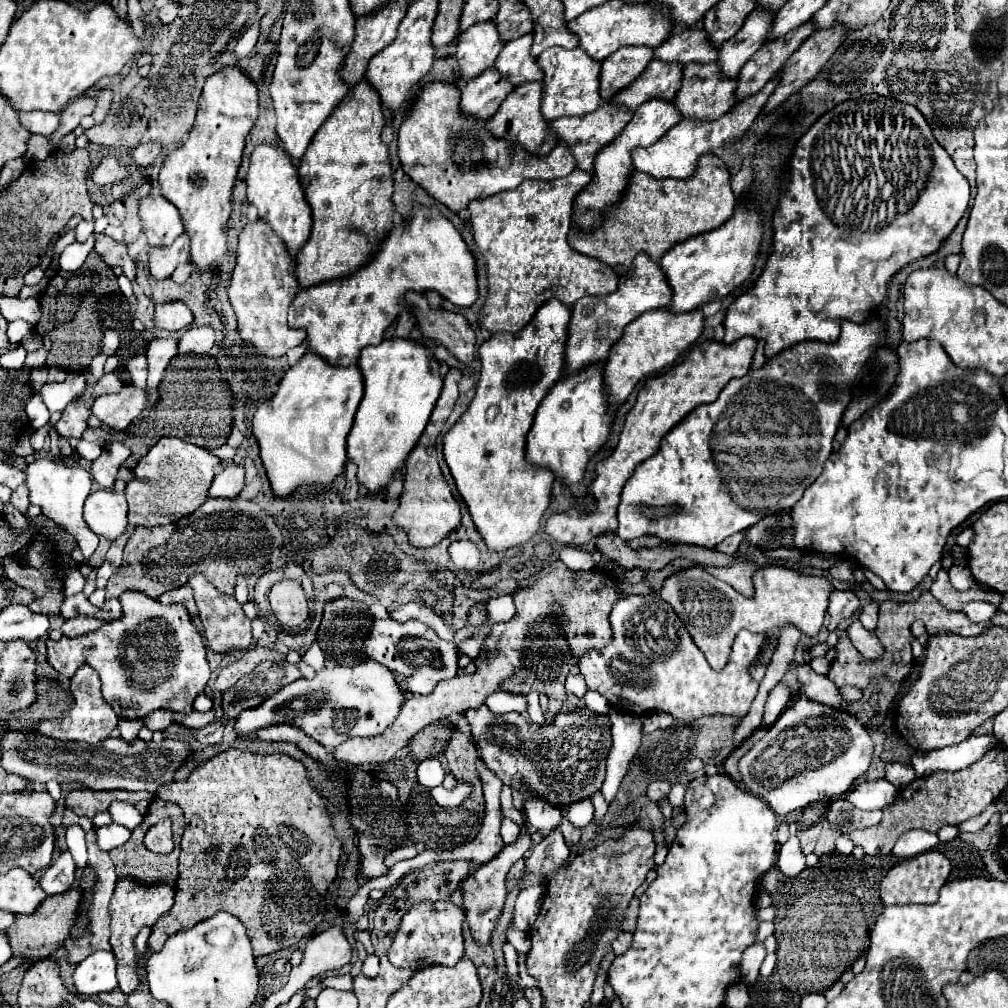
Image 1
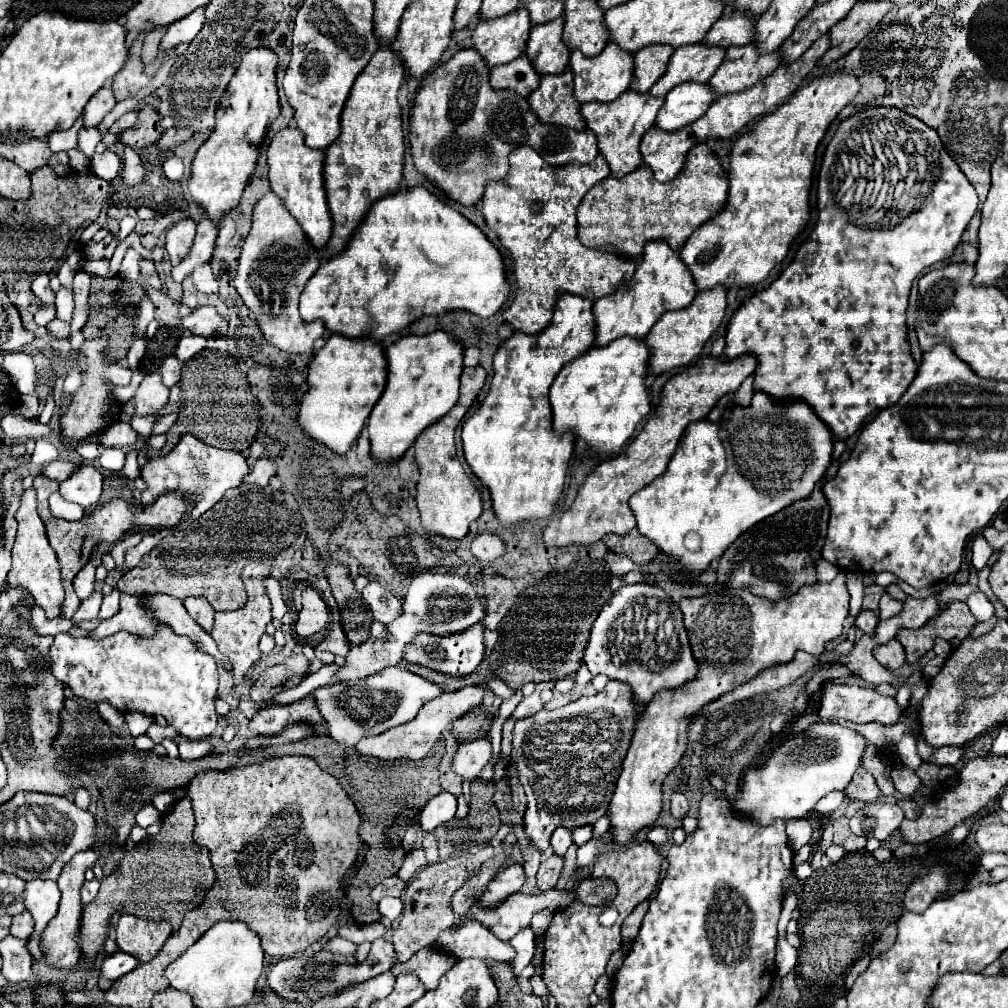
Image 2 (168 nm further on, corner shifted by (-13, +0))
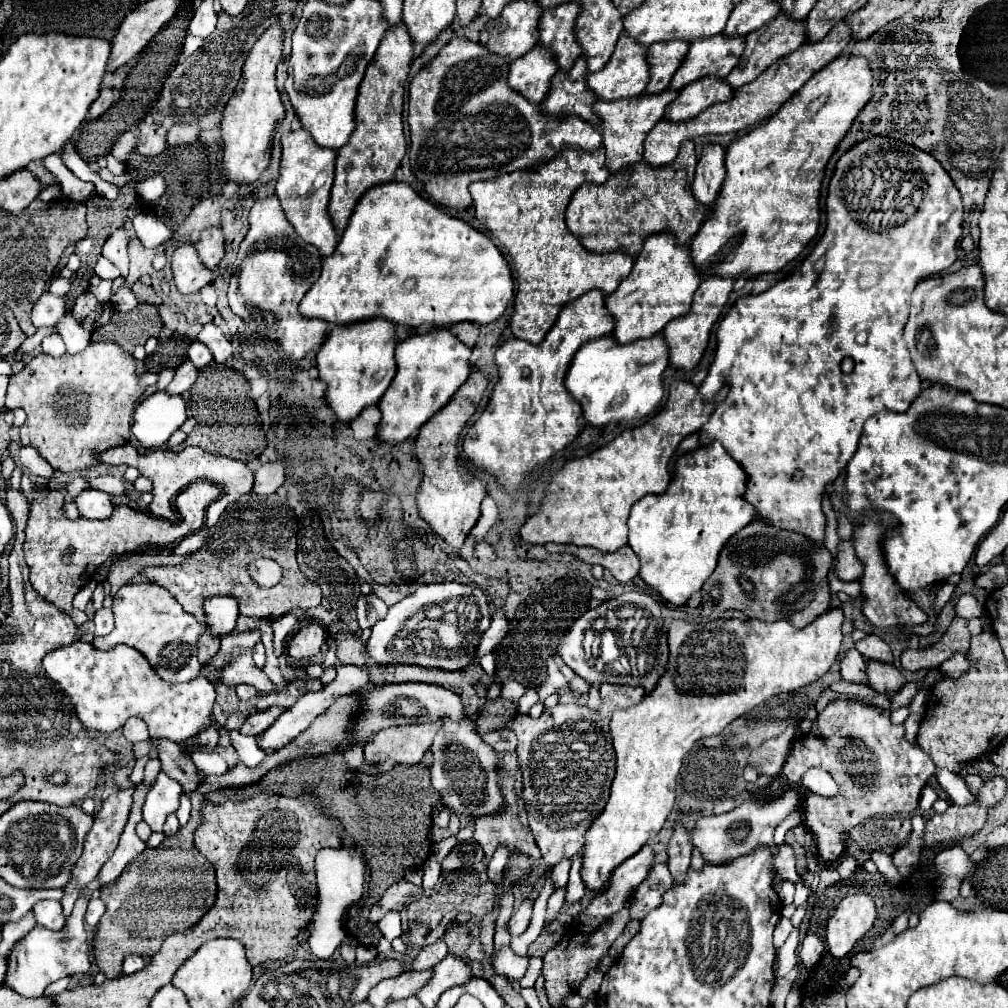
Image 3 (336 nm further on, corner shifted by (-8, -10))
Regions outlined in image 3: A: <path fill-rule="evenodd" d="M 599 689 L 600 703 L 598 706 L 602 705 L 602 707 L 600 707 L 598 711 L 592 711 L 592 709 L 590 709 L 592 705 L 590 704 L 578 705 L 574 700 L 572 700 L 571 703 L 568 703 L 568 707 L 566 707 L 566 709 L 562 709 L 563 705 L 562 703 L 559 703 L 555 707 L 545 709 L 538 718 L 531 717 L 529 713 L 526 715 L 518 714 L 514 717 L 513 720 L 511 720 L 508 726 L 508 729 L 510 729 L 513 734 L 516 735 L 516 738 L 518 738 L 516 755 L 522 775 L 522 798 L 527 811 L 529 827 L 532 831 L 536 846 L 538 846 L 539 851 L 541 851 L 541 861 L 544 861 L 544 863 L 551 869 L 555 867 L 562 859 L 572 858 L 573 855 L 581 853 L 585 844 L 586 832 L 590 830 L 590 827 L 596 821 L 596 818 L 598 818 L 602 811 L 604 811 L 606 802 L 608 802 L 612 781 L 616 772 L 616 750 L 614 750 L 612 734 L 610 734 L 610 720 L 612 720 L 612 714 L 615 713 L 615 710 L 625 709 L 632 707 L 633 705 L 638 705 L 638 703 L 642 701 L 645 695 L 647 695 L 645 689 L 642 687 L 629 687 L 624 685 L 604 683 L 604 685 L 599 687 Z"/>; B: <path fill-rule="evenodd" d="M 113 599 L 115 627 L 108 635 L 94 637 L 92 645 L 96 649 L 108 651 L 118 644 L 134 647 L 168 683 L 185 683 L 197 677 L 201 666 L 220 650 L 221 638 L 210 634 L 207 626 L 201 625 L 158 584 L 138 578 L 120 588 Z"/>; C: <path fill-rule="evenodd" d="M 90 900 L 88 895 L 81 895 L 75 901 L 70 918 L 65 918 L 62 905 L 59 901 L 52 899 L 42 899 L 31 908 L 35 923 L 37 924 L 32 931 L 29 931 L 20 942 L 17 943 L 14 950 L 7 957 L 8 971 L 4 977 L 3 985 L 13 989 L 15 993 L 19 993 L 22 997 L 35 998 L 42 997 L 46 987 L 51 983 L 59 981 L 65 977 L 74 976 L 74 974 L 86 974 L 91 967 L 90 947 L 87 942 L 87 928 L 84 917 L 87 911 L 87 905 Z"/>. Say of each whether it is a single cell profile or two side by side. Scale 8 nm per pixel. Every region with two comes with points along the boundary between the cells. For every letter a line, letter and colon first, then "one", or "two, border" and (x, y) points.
A: one
B: two, border (206, 630), (198, 636), (196, 641), (196, 655), (202, 664)
C: two, border (66, 919), (64, 925), (59, 930), (37, 925)

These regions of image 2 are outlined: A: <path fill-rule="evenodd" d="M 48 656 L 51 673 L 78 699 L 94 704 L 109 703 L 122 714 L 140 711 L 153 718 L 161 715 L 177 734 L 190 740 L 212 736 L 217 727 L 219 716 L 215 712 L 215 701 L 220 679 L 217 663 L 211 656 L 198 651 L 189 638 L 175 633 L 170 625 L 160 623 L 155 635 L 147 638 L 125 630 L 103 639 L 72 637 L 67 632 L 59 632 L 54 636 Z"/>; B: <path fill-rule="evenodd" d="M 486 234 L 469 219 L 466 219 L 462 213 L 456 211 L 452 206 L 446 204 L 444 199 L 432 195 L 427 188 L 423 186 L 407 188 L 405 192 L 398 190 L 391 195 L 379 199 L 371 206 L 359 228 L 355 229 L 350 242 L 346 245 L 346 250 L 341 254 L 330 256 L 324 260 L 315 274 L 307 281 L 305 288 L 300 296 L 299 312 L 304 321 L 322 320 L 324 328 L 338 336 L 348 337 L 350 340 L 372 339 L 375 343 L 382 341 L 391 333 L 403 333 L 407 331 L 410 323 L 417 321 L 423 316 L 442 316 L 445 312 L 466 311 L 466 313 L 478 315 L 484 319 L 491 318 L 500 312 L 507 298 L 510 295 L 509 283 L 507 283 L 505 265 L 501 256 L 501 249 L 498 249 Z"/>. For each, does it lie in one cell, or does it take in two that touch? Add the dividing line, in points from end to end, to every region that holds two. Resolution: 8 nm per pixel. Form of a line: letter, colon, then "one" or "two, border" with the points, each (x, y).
A: one
B: one

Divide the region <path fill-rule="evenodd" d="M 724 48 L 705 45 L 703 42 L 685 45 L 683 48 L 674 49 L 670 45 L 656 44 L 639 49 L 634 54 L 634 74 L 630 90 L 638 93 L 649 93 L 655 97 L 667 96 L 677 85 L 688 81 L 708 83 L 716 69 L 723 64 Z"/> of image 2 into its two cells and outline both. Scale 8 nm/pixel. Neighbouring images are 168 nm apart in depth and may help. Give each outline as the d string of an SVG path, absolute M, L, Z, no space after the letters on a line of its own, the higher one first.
M703 42L675 49L669 60L667 72L657 80L648 93L662 97L667 96L671 89L681 83L708 83L716 69L723 64L724 54L724 48L705 45Z
M656 44L639 49L634 54L634 74L630 90L647 93L665 72L673 52L670 45Z

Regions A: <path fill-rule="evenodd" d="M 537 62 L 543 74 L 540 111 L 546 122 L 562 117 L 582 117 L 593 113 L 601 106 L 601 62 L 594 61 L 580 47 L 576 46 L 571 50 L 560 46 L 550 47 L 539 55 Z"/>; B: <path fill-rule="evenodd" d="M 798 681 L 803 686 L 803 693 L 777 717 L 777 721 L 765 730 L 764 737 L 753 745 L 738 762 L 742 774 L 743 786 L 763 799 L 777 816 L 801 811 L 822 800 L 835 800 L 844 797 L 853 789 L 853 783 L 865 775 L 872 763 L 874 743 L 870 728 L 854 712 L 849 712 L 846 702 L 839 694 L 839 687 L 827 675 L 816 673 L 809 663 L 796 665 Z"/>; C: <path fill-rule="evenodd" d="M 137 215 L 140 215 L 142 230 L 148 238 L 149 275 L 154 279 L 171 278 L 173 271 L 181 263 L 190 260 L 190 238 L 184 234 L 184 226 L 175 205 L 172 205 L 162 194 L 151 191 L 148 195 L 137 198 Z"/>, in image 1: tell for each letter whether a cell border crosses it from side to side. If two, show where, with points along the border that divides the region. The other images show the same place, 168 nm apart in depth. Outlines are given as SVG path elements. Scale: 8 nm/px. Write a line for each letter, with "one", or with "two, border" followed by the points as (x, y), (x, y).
A: one
B: two, border (801, 694), (804, 694), (811, 700), (827, 704), (830, 707), (847, 710)
C: two, border (183, 234), (180, 234), (170, 244), (150, 246)

